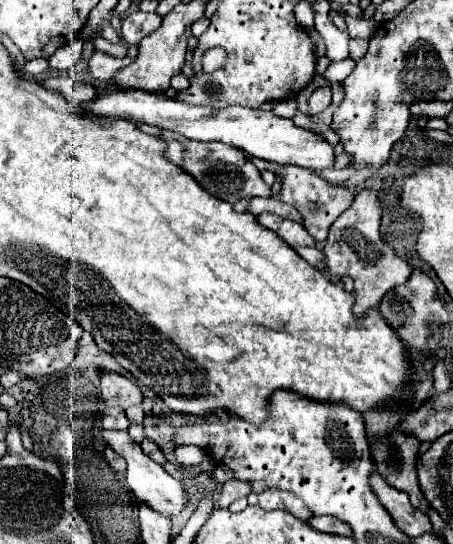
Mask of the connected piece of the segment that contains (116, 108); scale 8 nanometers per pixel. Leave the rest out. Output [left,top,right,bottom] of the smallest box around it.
[85,90,333,168]

